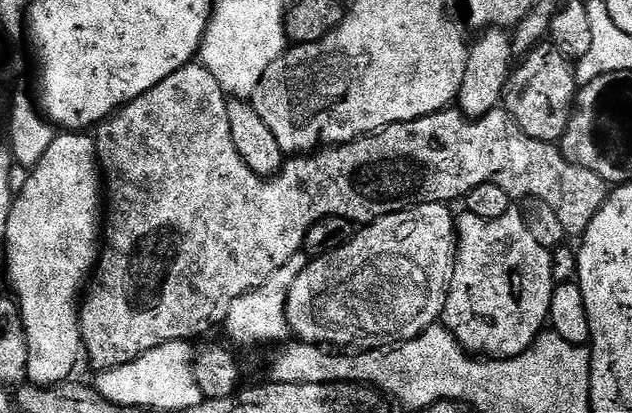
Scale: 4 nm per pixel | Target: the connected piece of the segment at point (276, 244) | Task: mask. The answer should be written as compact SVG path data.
M190 62L184 64L175 74L171 74L171 78L159 82L159 86L147 90L147 94L135 98L130 104L113 113L102 124L97 125L95 129L97 162L103 177L103 188L107 193L107 203L103 208L103 247L100 249L91 283L84 293L81 305L81 342L84 355L87 360L89 356L89 364L93 370L106 372L124 364L131 364L142 352L149 352L152 348L174 342L193 342L196 336L211 331L216 324L217 327L224 325L227 314L231 310L231 302L263 286L280 273L277 272L280 268L287 267L289 259L296 252L302 251L307 230L311 230L311 226L315 226L315 222L319 222L324 216L347 218L352 220L354 225L364 226L396 212L407 212L419 204L439 204L454 202L453 200L457 199L460 201L473 188L483 183L494 183L495 186L501 186L512 198L523 196L522 198L547 202L559 216L566 237L580 238L584 236L587 226L591 226L591 218L599 214L607 195L607 185L603 178L599 178L599 174L583 166L575 166L561 153L556 143L548 144L531 138L504 110L489 112L486 116L477 119L470 119L457 110L420 116L419 119L411 122L387 126L379 132L374 132L372 136L360 136L357 140L352 140L350 144L334 144L322 147L312 154L294 155L286 159L284 166L276 176L263 178L255 174L255 170L251 170L251 166L247 166L243 158L239 158L235 150L235 142L231 142L231 126L227 122L228 105L227 94L221 89L219 82L215 82L215 74L211 74L211 70L204 68L200 62Z

